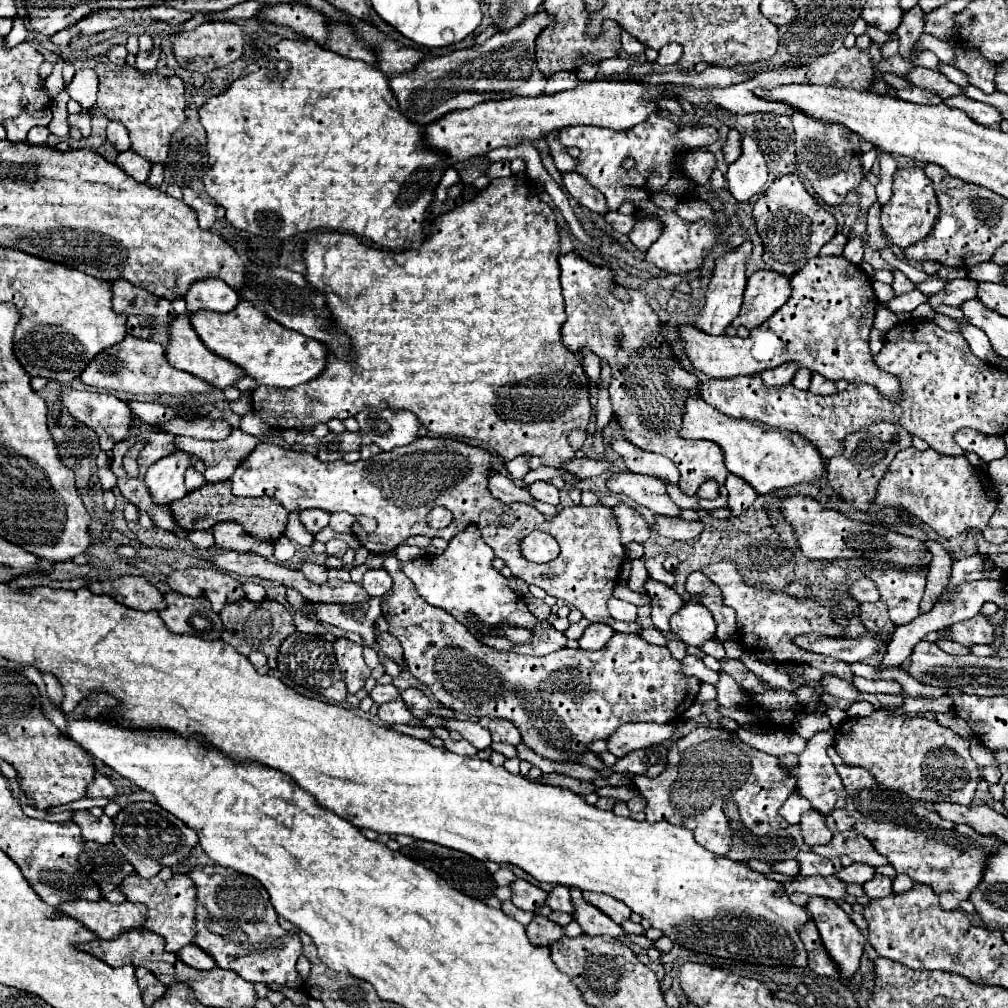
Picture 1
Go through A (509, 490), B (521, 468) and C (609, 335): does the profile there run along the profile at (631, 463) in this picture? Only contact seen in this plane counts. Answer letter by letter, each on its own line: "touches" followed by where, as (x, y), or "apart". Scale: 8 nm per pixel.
A: apart
B: apart
C: touches (657, 453)

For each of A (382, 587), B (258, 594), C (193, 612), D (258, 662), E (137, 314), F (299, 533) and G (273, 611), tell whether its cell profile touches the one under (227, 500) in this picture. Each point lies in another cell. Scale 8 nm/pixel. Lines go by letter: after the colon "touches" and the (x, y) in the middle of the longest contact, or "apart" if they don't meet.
A: apart
B: apart
C: apart
D: apart
E: apart
F: touches (286, 523)
G: apart

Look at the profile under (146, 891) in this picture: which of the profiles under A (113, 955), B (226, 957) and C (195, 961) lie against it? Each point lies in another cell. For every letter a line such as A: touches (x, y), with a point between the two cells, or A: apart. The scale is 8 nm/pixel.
A: touches (161, 937)
B: touches (195, 905)
C: touches (182, 947)

